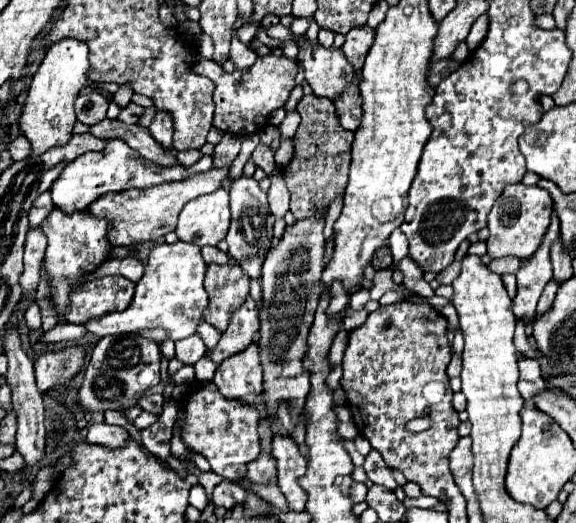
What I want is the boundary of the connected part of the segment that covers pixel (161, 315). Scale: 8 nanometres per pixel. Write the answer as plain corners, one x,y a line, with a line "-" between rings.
177,241
173,245
157,245
149,253
145,273
137,283
135,297
129,309
87,321
85,329
97,337
113,333
139,333
141,337
155,343
163,343
165,339
185,339
193,335
199,321
203,321
203,309
207,305
207,293
203,289
205,269
207,263
203,261
201,249
197,245
189,245
183,241

